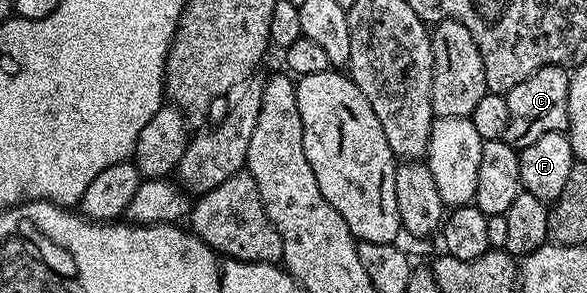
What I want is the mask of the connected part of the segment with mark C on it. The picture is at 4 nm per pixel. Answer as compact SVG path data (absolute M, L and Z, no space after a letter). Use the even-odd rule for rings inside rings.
M545 66L528 80L520 80L505 96L508 100L508 128L504 141L520 151L548 132L565 131L570 125L568 116L568 88L571 71L564 66Z

